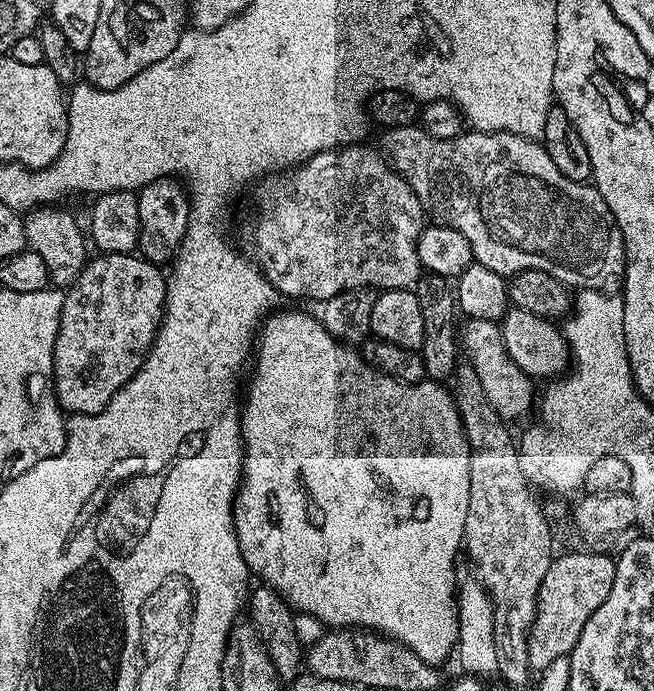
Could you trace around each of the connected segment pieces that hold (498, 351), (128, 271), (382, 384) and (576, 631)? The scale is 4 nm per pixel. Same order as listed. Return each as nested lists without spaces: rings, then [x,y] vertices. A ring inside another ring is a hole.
[[[465,319],[463,323],[464,329],[459,329],[458,340],[462,345],[463,355],[468,355],[467,367],[472,368],[474,374],[478,374],[478,382],[482,382],[482,390],[486,390],[490,406],[494,406],[496,413],[505,422],[522,419],[532,408],[533,377],[527,376],[516,365],[514,358],[506,354],[506,346],[497,321]]]
[[[96,254],[84,265],[72,287],[64,292],[64,305],[58,322],[58,338],[54,342],[54,370],[52,386],[56,390],[56,401],[65,413],[92,416],[118,394],[118,390],[140,368],[144,356],[152,344],[152,337],[164,311],[164,299],[168,293],[168,282],[161,265],[152,264],[139,254]]]
[[[273,311],[265,319],[262,327],[258,332],[258,347],[254,352],[254,363],[252,368],[252,381],[248,384],[248,397],[243,397],[242,407],[240,410],[240,435],[242,437],[242,479],[239,488],[236,489],[236,498],[232,502],[230,511],[230,524],[234,529],[236,538],[235,547],[243,556],[249,573],[256,576],[261,585],[274,588],[284,601],[288,603],[289,608],[296,612],[305,612],[314,614],[329,629],[339,630],[341,628],[359,628],[361,630],[371,630],[379,632],[382,636],[389,636],[391,640],[396,640],[400,644],[405,644],[422,662],[443,665],[443,660],[450,657],[457,651],[459,642],[459,606],[457,604],[458,583],[456,584],[456,555],[461,555],[462,545],[464,542],[464,527],[466,526],[466,510],[470,510],[470,446],[464,437],[464,427],[460,411],[456,405],[455,395],[451,391],[444,389],[445,385],[440,382],[433,382],[430,379],[423,379],[418,384],[399,384],[394,378],[386,378],[378,370],[374,370],[364,361],[363,355],[353,345],[346,344],[342,340],[330,335],[324,328],[319,319],[316,320],[308,312],[279,312]]]
[[[568,552],[565,556],[557,555],[553,559],[550,570],[540,587],[540,601],[536,607],[536,620],[532,623],[532,633],[528,635],[528,653],[533,669],[543,670],[558,658],[568,656],[574,650],[586,622],[606,602],[610,590],[614,586],[616,574],[616,560],[613,557],[603,556],[600,552]]]

